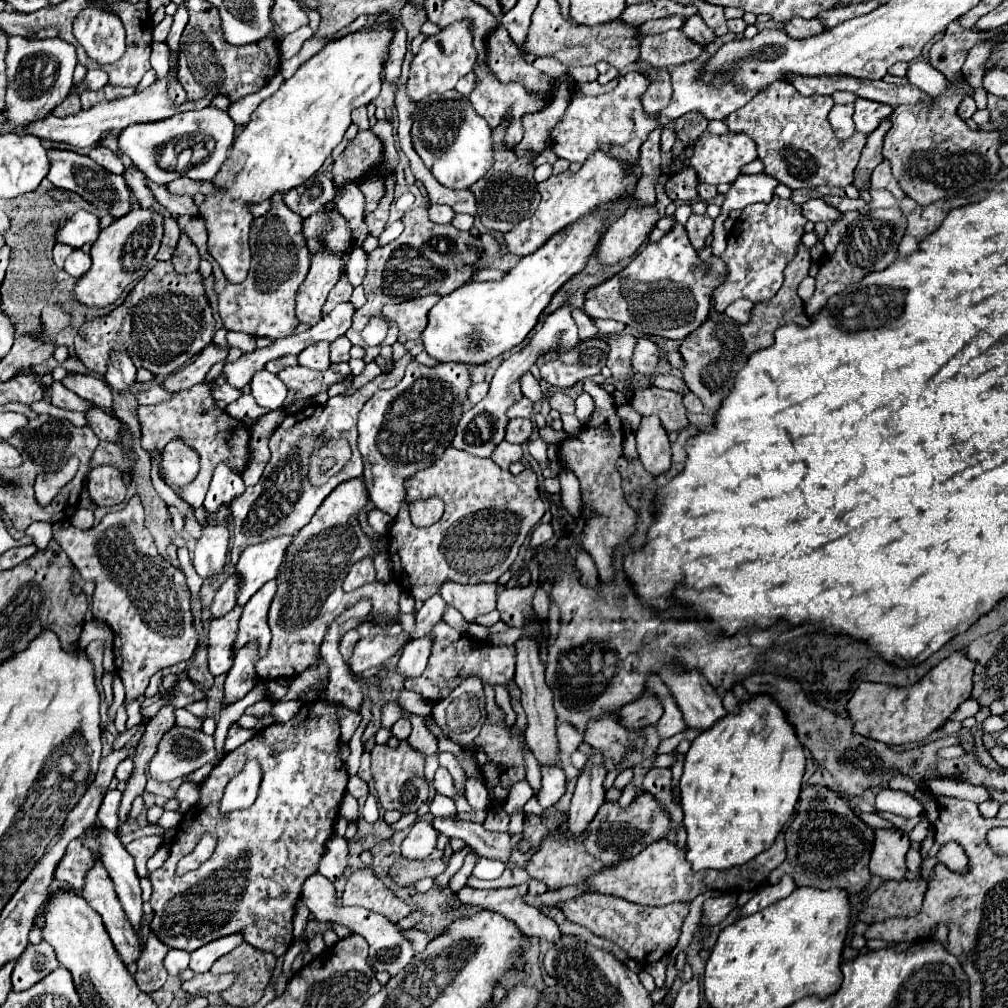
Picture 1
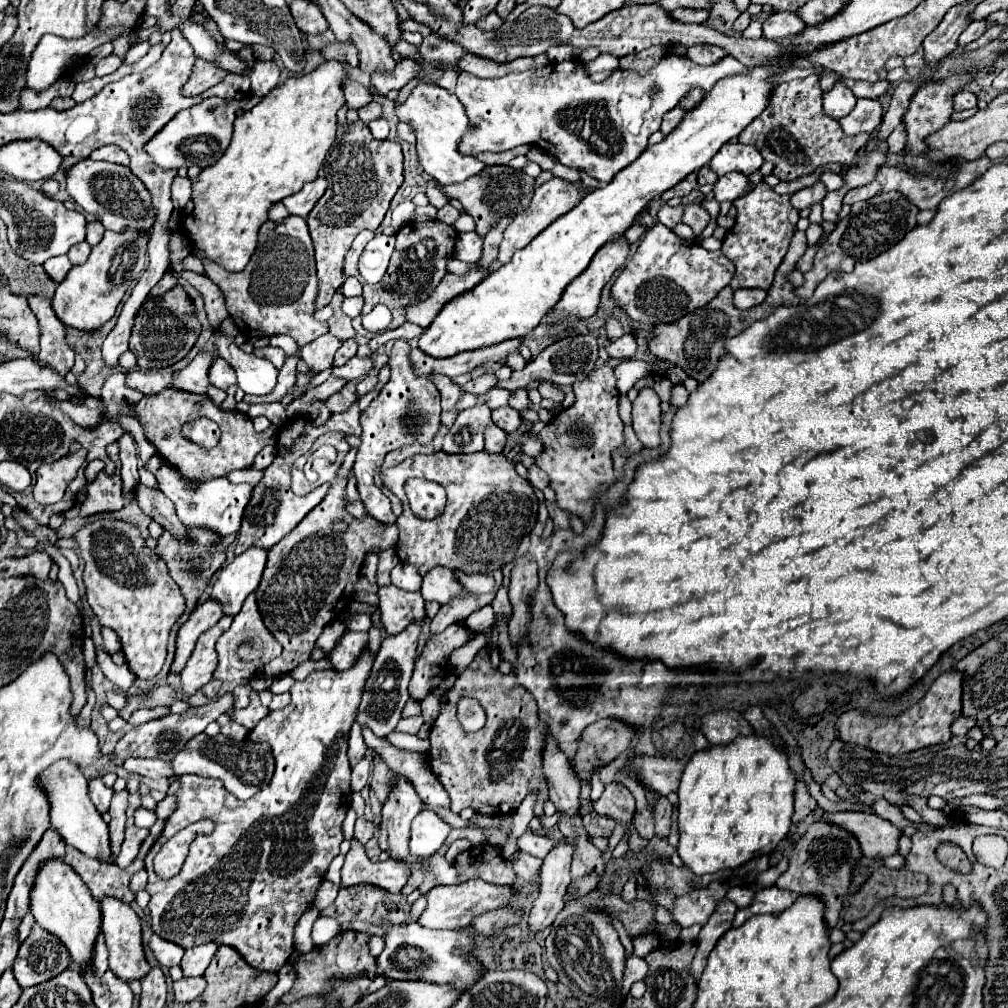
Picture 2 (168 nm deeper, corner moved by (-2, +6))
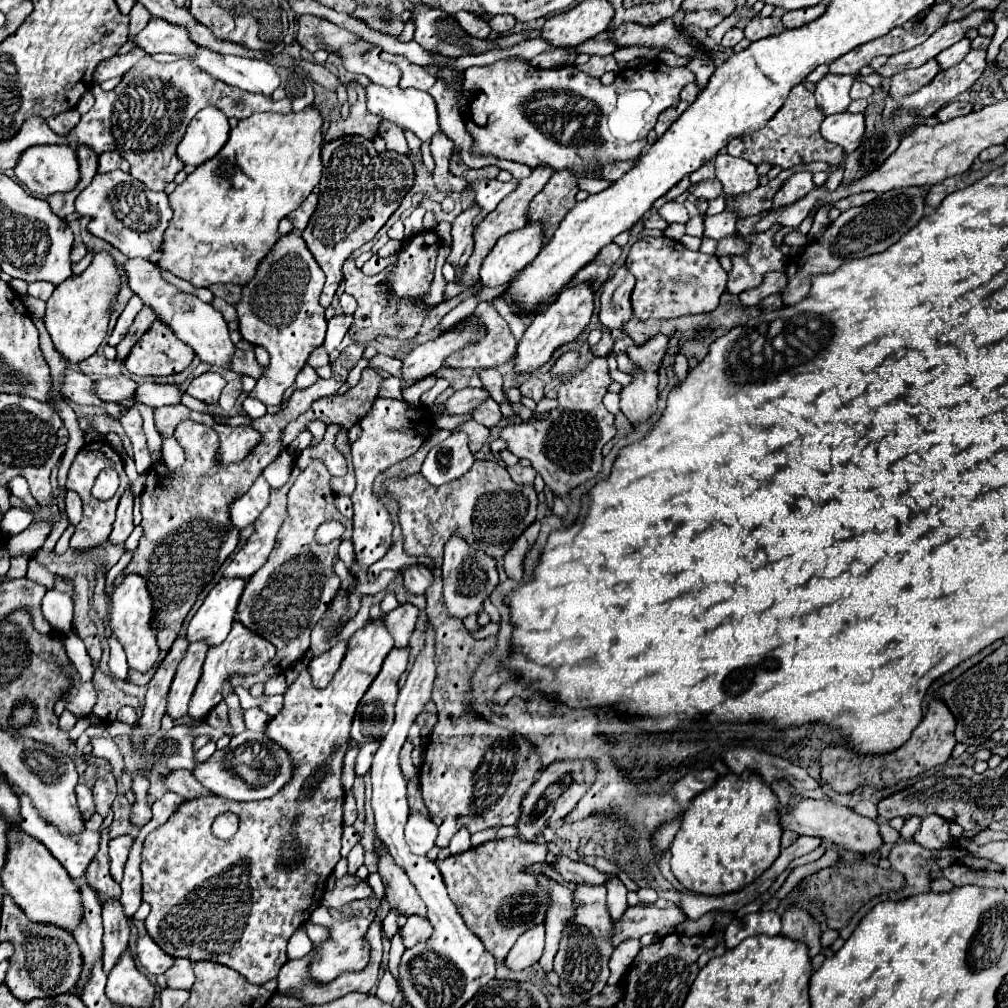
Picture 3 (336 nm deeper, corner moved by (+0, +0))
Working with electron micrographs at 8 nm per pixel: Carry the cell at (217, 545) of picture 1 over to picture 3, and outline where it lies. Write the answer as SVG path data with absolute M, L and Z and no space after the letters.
M258 476L258 480L250 486L250 490L242 498L232 502L232 506L230 506L232 524L236 528L244 528L244 526L252 524L258 518L258 514L266 508L268 494L270 494L268 482L262 476Z

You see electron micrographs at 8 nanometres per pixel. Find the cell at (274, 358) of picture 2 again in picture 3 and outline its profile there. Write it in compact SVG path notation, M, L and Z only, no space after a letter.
M236 350L234 360L226 368L236 374L246 374L246 376L254 376L254 378L260 378L264 372L264 368L256 362L254 352L244 352L244 350Z

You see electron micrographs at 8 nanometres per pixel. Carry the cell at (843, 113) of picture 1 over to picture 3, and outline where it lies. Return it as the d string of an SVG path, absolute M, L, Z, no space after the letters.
M826 74L816 82L814 96L826 116L846 112L850 104L850 86L856 78L850 74Z

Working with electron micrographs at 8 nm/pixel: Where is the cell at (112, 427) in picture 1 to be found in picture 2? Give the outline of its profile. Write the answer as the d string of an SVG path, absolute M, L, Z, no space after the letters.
M124 432L116 440L120 448L120 462L122 462L122 482L124 482L124 494L128 500L132 500L132 490L138 484L138 458L136 458L136 442L130 432Z

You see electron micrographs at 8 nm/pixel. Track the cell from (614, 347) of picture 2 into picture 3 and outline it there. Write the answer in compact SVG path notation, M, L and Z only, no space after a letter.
M604 332L602 338L600 338L600 342L596 346L592 346L590 350L592 350L594 356L606 356L608 352L612 352L612 346L614 346L614 338L608 332Z

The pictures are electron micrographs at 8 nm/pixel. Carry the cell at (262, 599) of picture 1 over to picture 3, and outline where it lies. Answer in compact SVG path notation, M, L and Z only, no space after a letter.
M234 622L228 638L220 646L210 648L208 654L206 654L200 682L198 682L198 686L196 686L196 690L194 690L192 698L190 698L190 704L188 704L188 716L194 722L206 720L206 716L222 702L220 686L222 686L222 682L228 680L230 674L256 674L256 672L260 672L264 668L264 664L268 660L274 658L274 654L276 654L276 648L268 640L264 640L258 634L246 630L240 622Z

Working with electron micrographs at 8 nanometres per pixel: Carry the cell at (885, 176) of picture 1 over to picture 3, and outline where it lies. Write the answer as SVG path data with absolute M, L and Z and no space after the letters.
M970 50L970 54L962 60L962 62L958 62L958 64L954 64L954 66L950 66L950 68L946 68L944 72L938 72L938 76L930 82L930 84L926 84L924 88L920 88L918 92L914 92L914 94L910 94L910 96L902 96L902 100L894 100L894 96L886 96L886 108L884 108L884 118L886 120L890 120L892 118L892 112L896 110L896 108L916 108L922 116L932 116L932 114L936 114L942 106L946 106L950 100L954 100L958 94L962 94L964 90L968 90L980 76L982 76L982 72L984 72L984 68L986 68L986 52L980 52L980 50Z

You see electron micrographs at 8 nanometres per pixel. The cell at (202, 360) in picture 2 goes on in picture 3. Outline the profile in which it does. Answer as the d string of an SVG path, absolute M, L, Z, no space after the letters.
M144 382L138 386L134 400L122 400L122 408L132 408L132 404L146 404L150 408L160 408L166 404L178 404L180 402L180 388L176 384L150 384Z

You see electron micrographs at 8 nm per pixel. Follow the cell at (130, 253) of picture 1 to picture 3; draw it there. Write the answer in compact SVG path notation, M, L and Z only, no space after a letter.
M98 252L92 264L78 278L68 278L60 286L56 286L54 294L46 302L44 326L54 342L54 348L64 360L78 364L98 350L106 336L110 304L116 298L118 288L120 270L114 266L114 260L108 252Z

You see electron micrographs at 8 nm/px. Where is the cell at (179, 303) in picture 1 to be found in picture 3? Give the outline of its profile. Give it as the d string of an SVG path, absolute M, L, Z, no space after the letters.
M156 320L126 358L126 368L138 376L170 376L190 366L194 350L182 344L166 324Z

